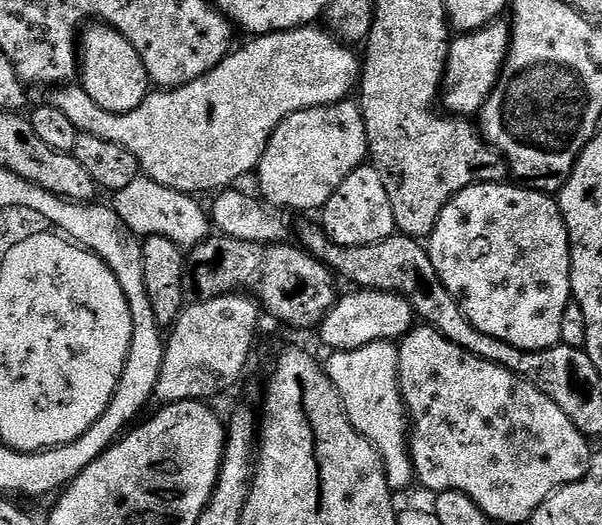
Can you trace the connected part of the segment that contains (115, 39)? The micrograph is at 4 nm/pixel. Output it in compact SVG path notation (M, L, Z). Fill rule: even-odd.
M90 24L80 34L80 84L108 112L123 114L140 108L146 95L151 93L150 73L140 60L140 52L118 30L105 24Z

